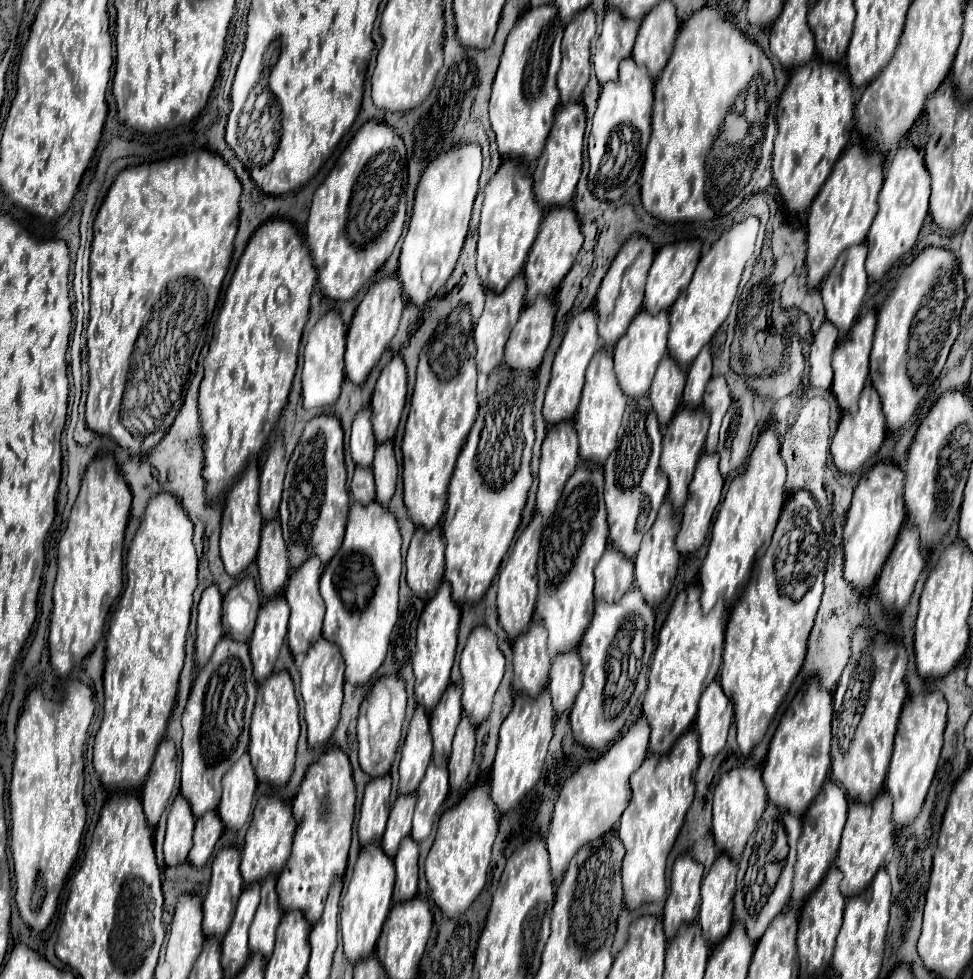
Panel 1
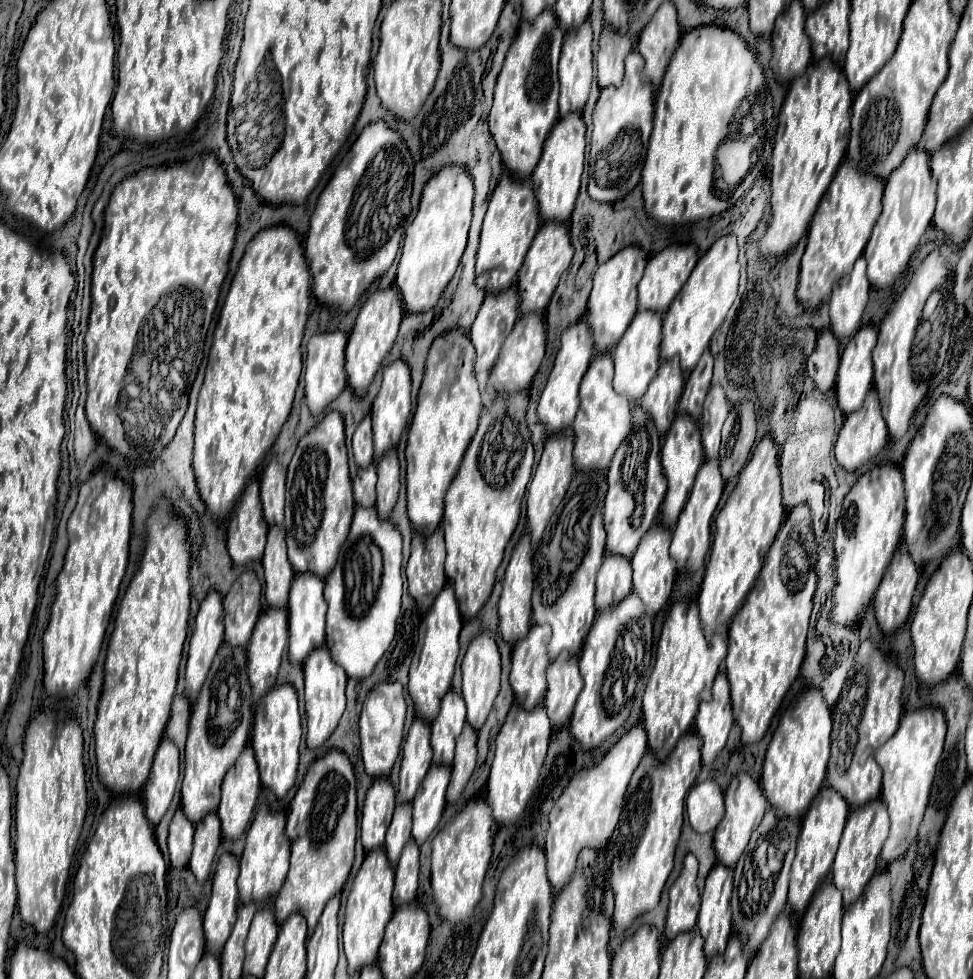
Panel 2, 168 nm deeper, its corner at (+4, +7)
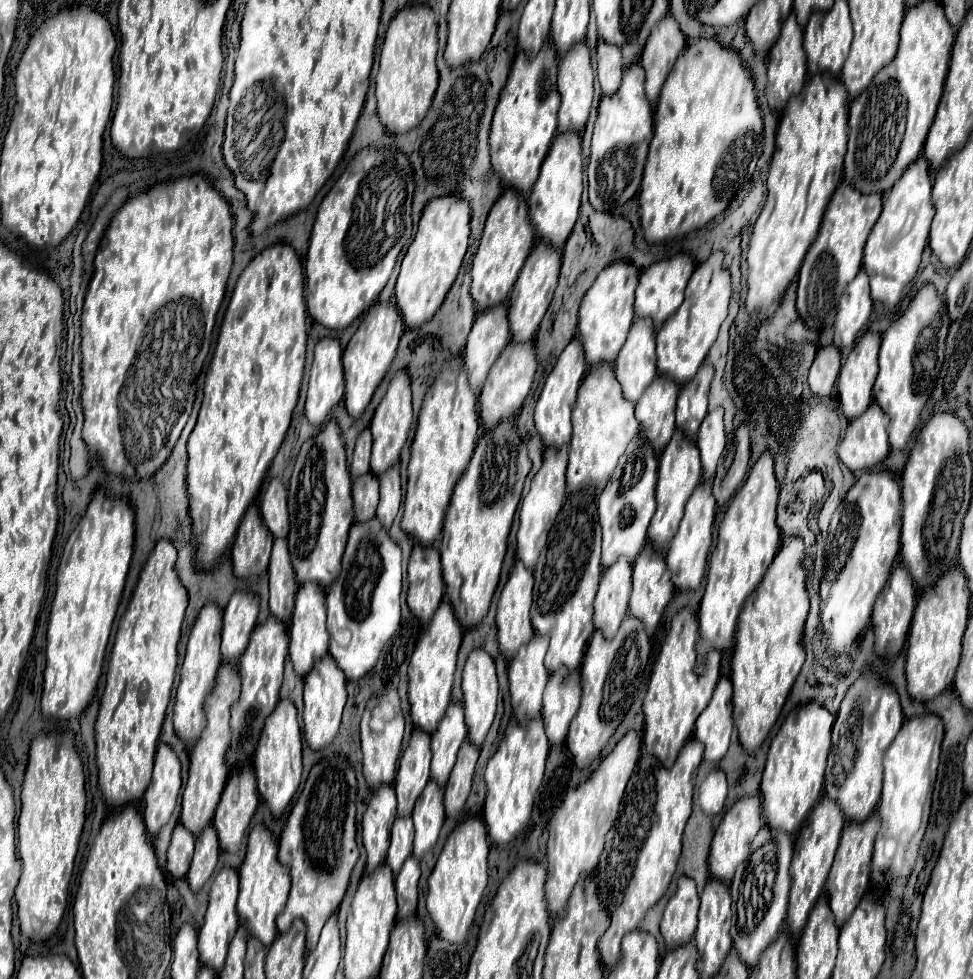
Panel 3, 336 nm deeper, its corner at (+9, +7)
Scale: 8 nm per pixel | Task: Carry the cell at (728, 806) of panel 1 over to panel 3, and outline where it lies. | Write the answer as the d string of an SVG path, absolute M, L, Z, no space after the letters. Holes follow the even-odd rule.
M744 797L740 801L736 801L724 815L724 819L720 821L714 839L712 839L712 847L710 847L710 859L708 859L708 867L712 877L730 883L734 877L736 867L748 859L750 853L750 845L752 839L756 837L756 833L760 831L760 827L764 825L762 821L762 807L760 807L760 799L758 797Z

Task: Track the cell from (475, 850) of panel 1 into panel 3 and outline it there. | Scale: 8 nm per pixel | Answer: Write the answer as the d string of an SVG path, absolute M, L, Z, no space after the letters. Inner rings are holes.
M470 817L462 821L448 837L438 863L428 879L428 913L438 929L438 935L448 943L462 943L474 921L476 907L488 885L488 833L482 819Z

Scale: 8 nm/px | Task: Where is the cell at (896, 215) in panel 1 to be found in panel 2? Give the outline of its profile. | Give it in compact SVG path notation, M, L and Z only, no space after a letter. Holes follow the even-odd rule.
M911 149L905 161L885 181L883 211L863 251L867 259L867 277L871 285L891 287L893 281L905 271L909 257L917 249L921 235L931 223L933 211L935 211L935 181L929 171L929 155L921 149Z

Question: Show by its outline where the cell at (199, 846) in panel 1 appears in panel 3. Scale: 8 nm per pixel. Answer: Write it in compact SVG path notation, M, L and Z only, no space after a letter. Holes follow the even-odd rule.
M208 825L202 835L196 837L196 851L194 851L194 859L190 865L190 871L186 875L190 889L194 893L198 893L204 883L210 879L210 875L216 869L218 863L218 855L220 855L220 847L218 847L218 837L212 825Z

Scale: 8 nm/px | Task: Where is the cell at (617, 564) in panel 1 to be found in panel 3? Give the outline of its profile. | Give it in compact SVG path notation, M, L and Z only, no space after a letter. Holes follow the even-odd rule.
M628 559L616 561L604 569L600 589L594 599L594 625L612 639L618 633L622 619L628 615L628 599L632 589L632 563Z

